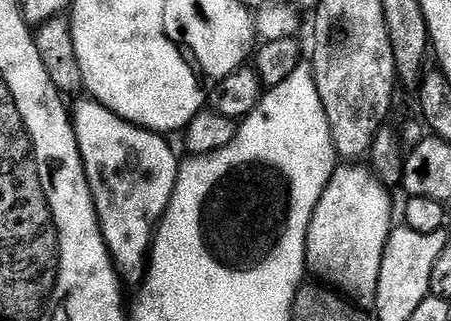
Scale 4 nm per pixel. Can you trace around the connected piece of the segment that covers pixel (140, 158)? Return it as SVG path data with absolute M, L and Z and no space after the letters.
M83 97L83 100L73 107L73 124L107 252L115 262L115 270L124 280L142 280L147 270L155 229L162 221L163 214L167 212L167 206L173 197L175 183L167 183L167 173L179 173L180 156L175 156L174 149L163 140L166 138L162 134L128 123L120 115L114 115L109 108L101 106L90 97Z

